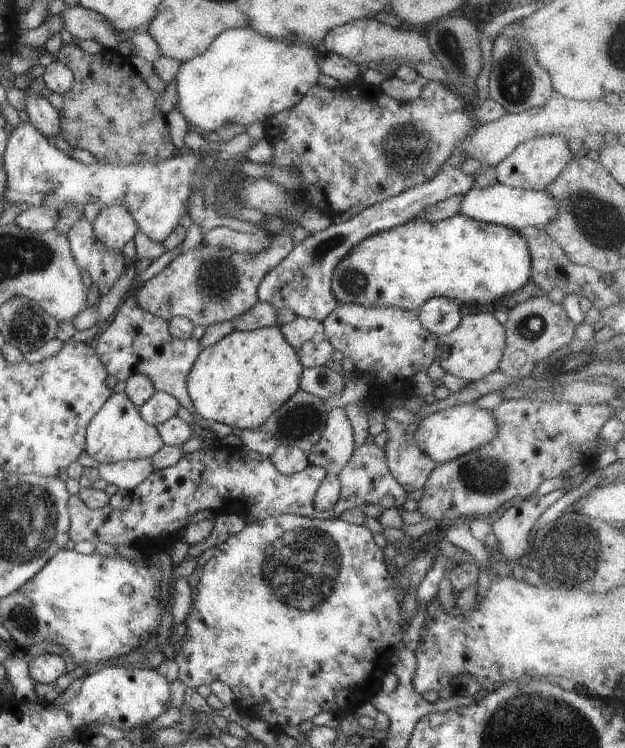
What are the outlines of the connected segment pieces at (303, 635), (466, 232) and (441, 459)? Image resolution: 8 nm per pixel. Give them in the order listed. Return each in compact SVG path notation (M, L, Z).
M281 514L246 524L240 532L217 544L213 556L203 564L199 572L195 598L184 620L186 632L175 646L173 660L179 667L179 682L191 689L211 685L214 681L229 686L236 704L240 705L241 714L267 722L269 728L276 732L286 726L298 726L324 711L339 719L344 714L353 714L359 704L368 701L380 689L382 677L390 668L391 654L404 647L401 643L401 632L409 624L403 622L399 613L399 603L405 594L396 590L390 574L387 573L383 550L375 544L372 535L363 525L351 525L340 519L309 519L299 515Z
M454 215L438 222L413 218L404 224L373 234L353 246L335 266L330 288L338 303L361 307L392 307L405 311L418 310L428 299L444 297L459 308L469 304L488 304L510 295L526 285L531 256L525 238L514 229L483 223Z
M473 404L455 405L446 410L433 412L421 419L414 431L414 442L418 450L433 463L439 465L485 445L495 435L496 425L488 410L479 409Z

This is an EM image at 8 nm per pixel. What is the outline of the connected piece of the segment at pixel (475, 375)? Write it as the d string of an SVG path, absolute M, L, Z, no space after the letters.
M479 312L463 316L454 330L444 336L436 336L434 361L443 371L454 377L479 382L499 367L504 347L503 326L493 318L492 314Z

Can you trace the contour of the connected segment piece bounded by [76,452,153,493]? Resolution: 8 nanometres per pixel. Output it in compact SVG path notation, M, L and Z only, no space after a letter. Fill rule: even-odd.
M86 452L79 454L76 462L81 467L93 468L107 484L115 485L129 493L134 490L152 472L152 463L149 457L133 461L118 461L115 463L97 463Z

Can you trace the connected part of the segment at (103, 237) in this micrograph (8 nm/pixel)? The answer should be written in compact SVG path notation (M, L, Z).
M118 205L100 207L91 227L96 240L115 251L121 251L138 230L133 218Z

